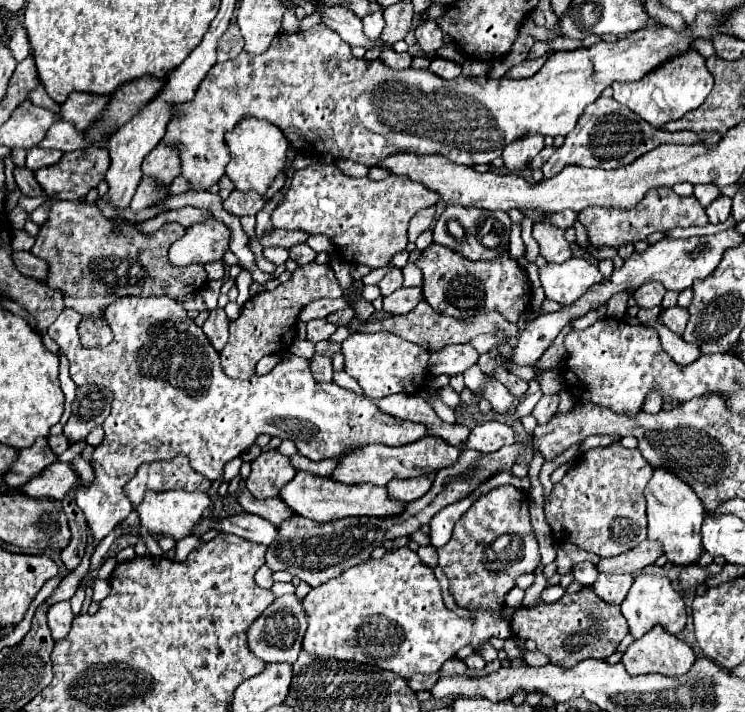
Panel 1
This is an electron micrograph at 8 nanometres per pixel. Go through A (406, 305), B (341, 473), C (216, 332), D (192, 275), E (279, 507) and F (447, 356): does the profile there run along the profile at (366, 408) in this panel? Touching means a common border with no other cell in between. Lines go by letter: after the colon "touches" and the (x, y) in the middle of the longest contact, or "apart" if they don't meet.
A: apart
B: touches (389, 445)
C: touches (209, 340)
D: touches (107, 320)
E: apart
F: apart

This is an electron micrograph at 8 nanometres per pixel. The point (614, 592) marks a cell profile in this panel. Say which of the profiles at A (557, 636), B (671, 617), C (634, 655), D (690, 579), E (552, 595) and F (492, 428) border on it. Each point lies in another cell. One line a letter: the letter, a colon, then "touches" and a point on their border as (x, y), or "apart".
A: touches (602, 599)
B: touches (628, 591)
C: apart
D: apart
E: apart
F: apart

